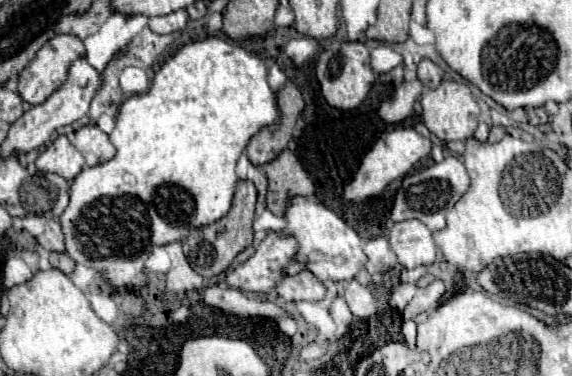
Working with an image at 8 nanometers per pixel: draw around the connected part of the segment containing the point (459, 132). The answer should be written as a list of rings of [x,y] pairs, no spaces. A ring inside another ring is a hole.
[[[441,81],[437,89],[425,89],[421,95],[421,107],[423,107],[423,123],[425,127],[437,135],[443,141],[463,141],[473,137],[473,131],[477,129],[479,119],[479,105],[471,97],[471,91],[467,85],[457,81]]]

